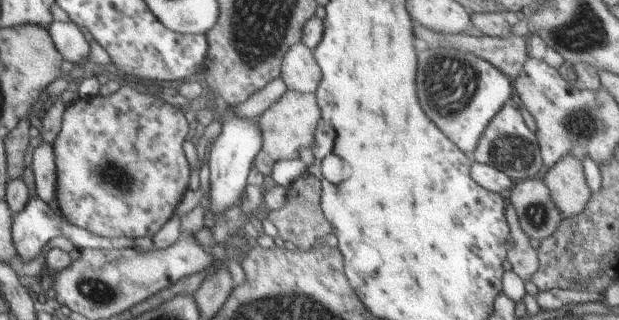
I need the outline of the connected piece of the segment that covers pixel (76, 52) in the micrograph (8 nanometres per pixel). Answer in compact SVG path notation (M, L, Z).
M72 20L68 22L52 22L50 28L51 37L66 61L76 65L90 61L89 35Z

